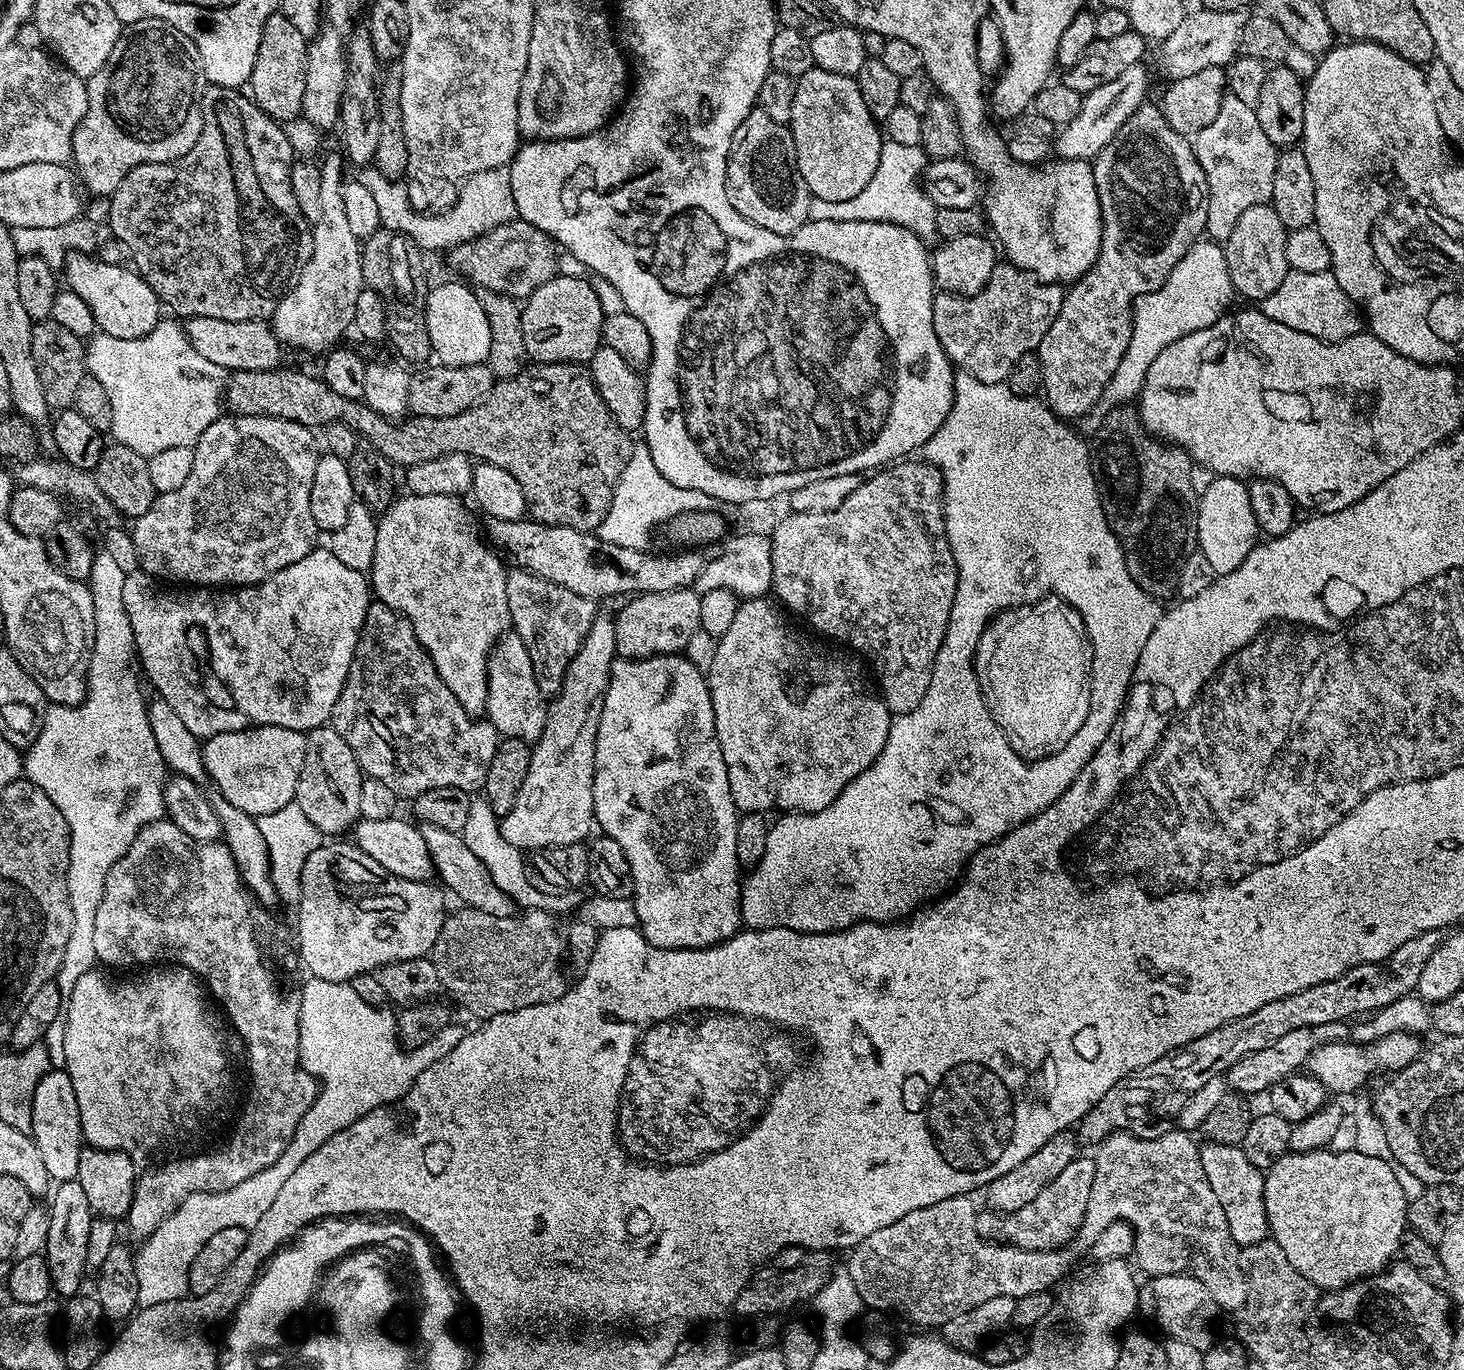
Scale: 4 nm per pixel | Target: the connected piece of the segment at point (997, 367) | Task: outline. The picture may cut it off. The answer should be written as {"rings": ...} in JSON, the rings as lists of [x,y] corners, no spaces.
{"rings":[[[1004,262],[992,271],[990,282],[978,294],[955,296],[937,291],[933,295],[934,334],[959,371],[969,372],[978,382],[1003,384],[1018,358],[1039,349],[1046,330],[1058,318],[1064,293],[1061,285],[1042,284]]]}

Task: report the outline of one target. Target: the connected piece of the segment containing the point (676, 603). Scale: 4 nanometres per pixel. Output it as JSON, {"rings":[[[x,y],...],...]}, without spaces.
{"rings":[[[692,589],[666,590],[665,593],[641,592],[620,608],[616,622],[616,654],[622,660],[645,660],[651,656],[680,654],[700,632],[701,595]]]}

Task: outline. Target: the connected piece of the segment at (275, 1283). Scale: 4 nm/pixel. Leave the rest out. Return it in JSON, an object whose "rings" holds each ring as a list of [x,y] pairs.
{"rings":[[[356,1218],[351,1222],[344,1222],[344,1232],[332,1232],[332,1236],[328,1236],[328,1232],[312,1232],[305,1227],[308,1240],[304,1240],[304,1244],[299,1244],[296,1239],[293,1239],[291,1243],[281,1248],[257,1275],[255,1284],[248,1291],[248,1323],[244,1327],[230,1329],[226,1336],[226,1343],[231,1348],[234,1348],[234,1344],[244,1346],[242,1338],[258,1338],[254,1336],[254,1332],[260,1332],[260,1328],[274,1326],[279,1323],[279,1319],[295,1317],[296,1308],[292,1304],[272,1304],[267,1308],[264,1303],[267,1302],[268,1296],[276,1300],[279,1296],[290,1295],[291,1292],[313,1291],[315,1293],[326,1270],[331,1269],[345,1256],[351,1256],[352,1253],[367,1249],[369,1246],[380,1246],[376,1244],[400,1244],[400,1248],[404,1250],[412,1244],[420,1244],[421,1233],[407,1223],[371,1224],[368,1220],[371,1219]]]}

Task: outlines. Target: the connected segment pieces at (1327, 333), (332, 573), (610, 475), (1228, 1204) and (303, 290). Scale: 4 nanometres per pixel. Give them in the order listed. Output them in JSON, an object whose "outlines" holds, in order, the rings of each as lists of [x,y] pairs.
{"outlines":[[[[1289,271],[1282,286],[1278,286],[1274,294],[1262,301],[1262,310],[1270,318],[1274,318],[1274,322],[1282,322],[1284,326],[1302,330],[1306,334],[1317,336],[1319,340],[1348,340],[1362,332],[1362,312],[1357,301],[1348,296],[1331,271],[1318,274]]],[[[317,546],[312,549],[310,554],[306,554],[306,558],[302,558],[302,562],[294,562],[294,566],[286,566],[286,570],[282,570],[278,574],[274,574],[268,580],[263,580],[260,584],[250,584],[247,586],[232,586],[227,590],[213,590],[207,586],[196,586],[191,590],[180,590],[184,592],[167,592],[164,588],[159,588],[157,581],[153,577],[149,576],[147,572],[143,570],[135,570],[136,572],[129,571],[124,578],[124,585],[122,586],[122,602],[126,602],[126,614],[130,618],[130,626],[132,627],[132,633],[134,634],[134,652],[140,660],[144,663],[144,672],[148,675],[150,683],[156,687],[155,695],[159,699],[165,700],[174,710],[174,714],[178,714],[178,718],[182,718],[183,725],[186,726],[186,730],[190,730],[197,738],[207,738],[209,736],[217,736],[223,732],[241,732],[244,728],[255,728],[261,724],[269,724],[270,726],[282,726],[283,728],[289,728],[290,730],[298,730],[305,734],[312,731],[313,728],[325,727],[331,721],[332,711],[334,710],[334,702],[338,702],[338,694],[342,694],[342,686],[346,682],[348,677],[348,671],[350,670],[350,662],[354,658],[354,650],[356,649],[356,643],[360,637],[360,631],[364,625],[364,619],[366,618],[366,610],[370,603],[370,584],[366,579],[365,573],[358,570],[350,570],[350,566],[346,566],[338,558],[334,558],[334,554],[327,546]]],[[[536,364],[516,376],[497,379],[491,390],[468,412],[437,420],[429,416],[412,416],[400,423],[390,422],[364,400],[351,400],[342,398],[342,394],[334,394],[323,379],[316,377],[315,380],[304,372],[284,371],[231,373],[226,380],[227,407],[229,404],[232,407],[229,409],[237,416],[278,416],[306,424],[312,430],[325,424],[344,424],[354,430],[357,437],[364,439],[365,436],[371,447],[396,466],[411,466],[446,452],[462,452],[479,461],[497,464],[502,470],[514,474],[518,486],[522,486],[522,494],[528,503],[527,515],[534,521],[554,527],[570,527],[592,534],[600,523],[603,525],[608,519],[622,470],[626,470],[626,462],[630,462],[634,447],[633,437],[618,426],[583,364]]],[[[1211,1142],[1200,1144],[1202,1168],[1206,1170],[1206,1178],[1222,1202],[1222,1210],[1226,1214],[1226,1222],[1230,1222],[1230,1234],[1234,1242],[1241,1246],[1257,1244],[1269,1235],[1268,1207],[1264,1201],[1265,1173],[1246,1158],[1243,1147],[1222,1146]]],[[[328,156],[320,164],[322,214],[318,214],[310,228],[312,253],[303,261],[294,283],[272,309],[270,317],[270,327],[277,340],[319,354],[337,347],[339,340],[336,339],[347,328],[353,327],[358,294],[366,286],[364,260],[360,257],[362,240],[350,230],[343,206],[346,164],[341,157],[340,160],[336,156]]]]}

